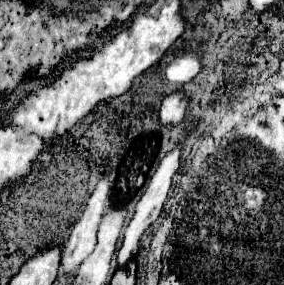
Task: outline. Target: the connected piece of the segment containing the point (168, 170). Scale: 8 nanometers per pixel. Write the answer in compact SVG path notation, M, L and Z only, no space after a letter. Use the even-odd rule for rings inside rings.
M180 143L160 161L160 167L158 171L152 175L150 179L150 185L146 189L146 193L142 195L142 199L138 201L136 205L136 213L132 217L132 221L128 223L126 227L126 233L124 233L124 243L118 251L118 265L126 265L136 253L138 253L138 241L142 237L142 233L154 223L154 219L158 219L160 211L162 211L162 205L166 201L166 195L168 195L168 189L170 189L170 181L172 181L172 175L178 171L180 167L180 155L182 155L182 149L180 149Z

